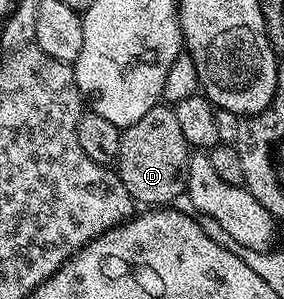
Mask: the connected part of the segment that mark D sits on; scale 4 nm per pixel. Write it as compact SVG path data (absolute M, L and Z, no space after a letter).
M157 105L146 113L146 117L121 130L120 152L117 153L114 167L133 201L159 209L172 205L175 198L186 191L189 158L190 148L186 137L182 137L175 110L168 105Z

